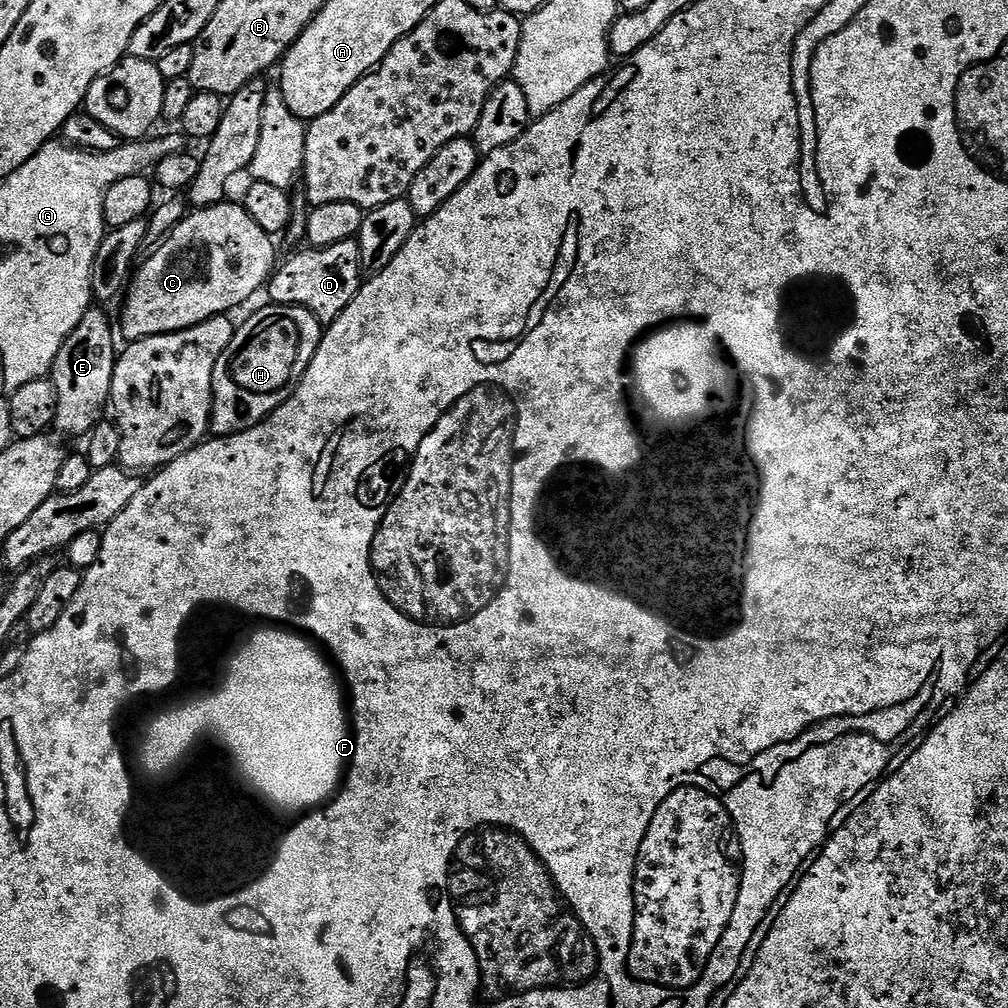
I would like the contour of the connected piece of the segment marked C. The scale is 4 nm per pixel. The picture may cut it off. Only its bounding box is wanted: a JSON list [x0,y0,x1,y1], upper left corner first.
[118,202,278,341]

